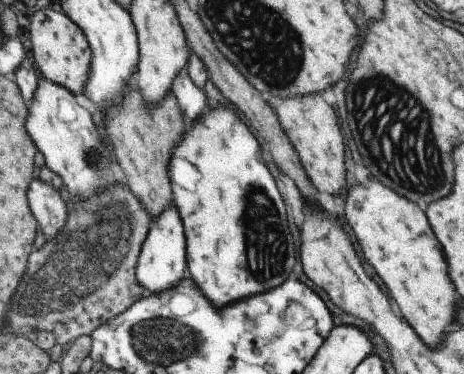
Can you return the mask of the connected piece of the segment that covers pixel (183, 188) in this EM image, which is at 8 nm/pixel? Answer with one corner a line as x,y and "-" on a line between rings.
217,106
212,111
210,109
212,108
208,108
206,113
201,118
196,119
194,123
189,123
182,139
172,150
169,161
169,178
173,193
173,204
178,208
184,224
189,275
194,279
194,283
198,283
198,287
206,293
206,297
216,307
224,307
224,305
230,305
232,301
244,299
246,293
252,295
252,293
257,294
270,291
278,287
283,281
286,281
286,278
292,273
292,267
294,267
296,261
296,247
292,233
290,232
291,228
288,227
288,219
286,219
288,217
286,206
284,205
282,196
280,196
280,192
278,192
278,188
276,188
274,177
262,160
260,144
256,140
257,136
230,107

